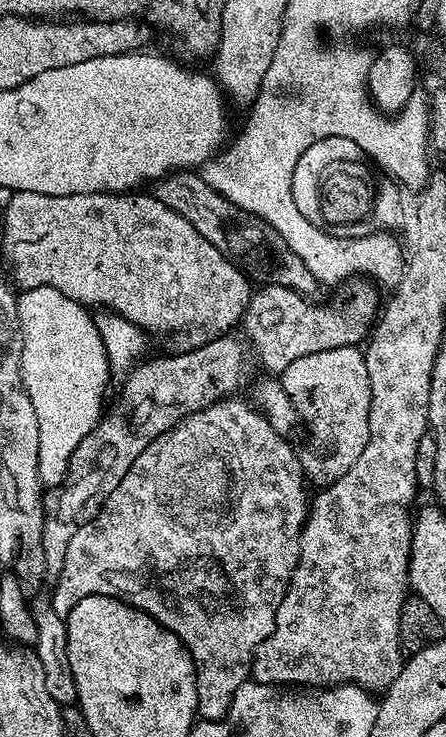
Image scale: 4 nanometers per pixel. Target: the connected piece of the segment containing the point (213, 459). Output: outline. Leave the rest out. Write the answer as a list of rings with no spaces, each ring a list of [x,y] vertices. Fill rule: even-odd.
[[[240,398],[219,400],[216,404],[206,406],[206,410],[198,410],[186,419],[180,420],[170,430],[163,432],[138,458],[134,458],[134,466],[126,470],[126,478],[114,486],[110,498],[100,508],[100,512],[74,538],[70,538],[70,546],[66,549],[66,558],[62,562],[58,575],[55,577],[56,589],[52,592],[50,607],[54,614],[67,618],[70,610],[82,602],[82,598],[102,594],[103,596],[119,596],[127,600],[143,612],[155,614],[165,628],[169,628],[175,636],[183,640],[184,645],[192,654],[196,667],[196,689],[198,690],[198,712],[205,720],[221,720],[228,713],[238,686],[249,683],[252,675],[252,659],[262,642],[270,638],[276,629],[278,606],[288,589],[288,583],[296,569],[300,553],[300,530],[308,517],[310,492],[306,487],[304,471],[300,465],[297,449],[287,444],[285,437],[274,426],[270,426],[268,417],[251,403],[243,404]]]

